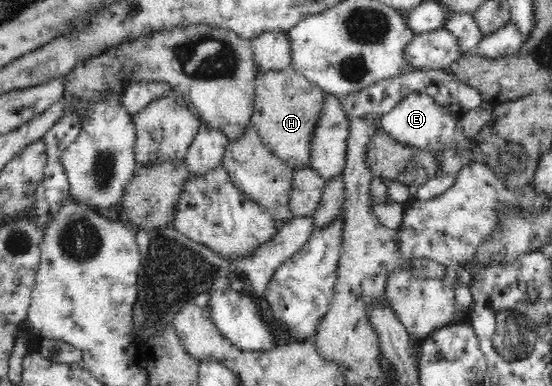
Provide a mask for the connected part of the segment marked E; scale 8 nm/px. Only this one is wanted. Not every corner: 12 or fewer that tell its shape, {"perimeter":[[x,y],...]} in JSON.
{"perimeter":[[410,92],[380,117],[402,144],[440,169],[414,192],[429,200],[473,159],[461,118],[426,92]]}

